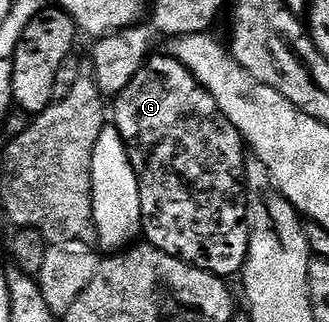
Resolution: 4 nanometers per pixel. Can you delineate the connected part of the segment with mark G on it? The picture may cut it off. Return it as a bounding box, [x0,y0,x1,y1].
[113,56,251,276]

